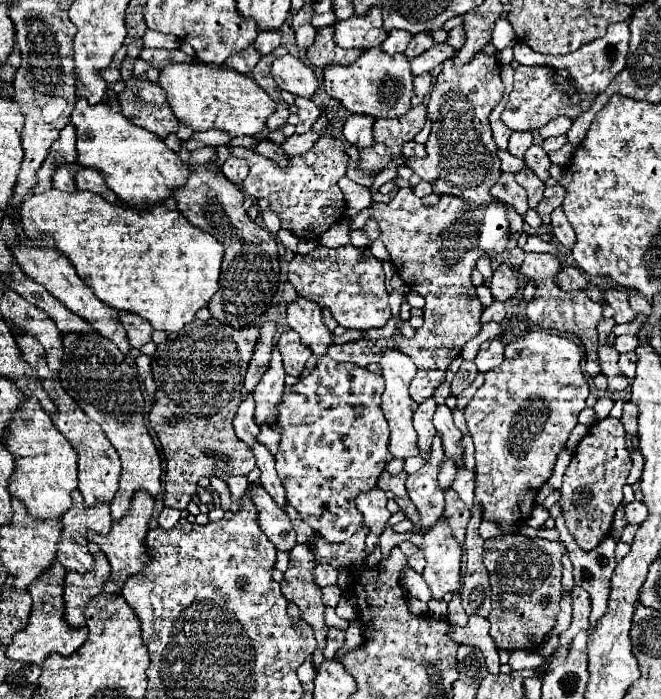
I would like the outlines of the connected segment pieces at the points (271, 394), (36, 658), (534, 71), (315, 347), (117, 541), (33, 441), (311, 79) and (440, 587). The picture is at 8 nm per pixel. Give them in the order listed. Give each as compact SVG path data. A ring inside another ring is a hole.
M274 346L270 368L262 376L262 380L254 392L254 400L256 400L254 420L258 426L276 424L276 418L278 418L276 406L280 404L280 396L284 392L284 378L286 378L286 372L282 368L282 356L280 356L278 348Z
M52 562L48 570L28 586L28 594L32 596L32 614L30 614L28 626L22 632L16 632L14 642L6 648L8 658L20 660L20 662L42 664L48 654L58 652L62 656L70 656L76 648L80 648L80 644L84 644L88 636L86 626L74 628L64 618L64 598L62 598L64 578L66 578L66 568L58 562Z
M518 66L514 74L514 90L502 112L502 120L510 130L538 130L558 116L570 116L572 120L582 114L580 92L556 70L546 66Z
M298 298L296 302L288 304L286 320L288 326L300 334L302 344L308 346L314 356L324 356L328 346L334 344L332 332L322 324L318 304Z
M138 490L134 496L132 496L132 504L130 504L130 510L126 512L124 518L112 522L112 530L108 534L96 534L96 532L89 530L86 534L86 538L90 542L96 542L100 546L100 550L106 554L110 566L112 566L112 572L110 572L110 578L108 582L104 584L104 592L120 592L120 588L124 586L124 582L134 576L136 572L142 570L144 564L148 564L150 556L146 552L146 532L148 532L148 522L150 522L150 516L152 516L152 506L154 506L154 498L146 492L146 490Z
M24 396L20 412L6 424L4 444L14 456L14 472L8 490L14 498L26 504L32 518L60 518L72 506L72 490L78 486L76 450L56 430L50 416L42 410L40 402L32 396Z
M286 54L286 56L274 60L272 78L276 80L276 84L282 90L286 90L294 96L312 98L318 90L318 80L316 80L316 74L312 72L312 68L302 64L292 54Z
M446 520L436 522L420 544L420 550L426 558L424 580L432 590L434 598L444 598L448 592L460 588L460 554L462 548L452 534L452 528Z

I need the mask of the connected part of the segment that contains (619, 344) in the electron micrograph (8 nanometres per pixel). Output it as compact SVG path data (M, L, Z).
M618 336L614 340L614 346L618 352L632 352L638 348L638 344L640 344L640 340L636 336Z

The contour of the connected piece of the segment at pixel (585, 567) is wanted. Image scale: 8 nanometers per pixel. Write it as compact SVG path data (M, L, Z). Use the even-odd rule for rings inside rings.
M560 514L556 518L556 528L560 530L560 540L566 544L566 550L568 550L568 556L574 564L574 582L578 586L582 586L588 594L590 594L590 604L592 604L592 612L590 612L590 624L592 628L596 626L596 620L600 620L600 616L606 612L608 608L608 592L610 592L610 578L612 578L612 572L616 568L616 560L614 560L614 548L616 548L616 542L612 536L604 538L594 550L586 552L582 548L578 548L578 544L574 542L574 538L570 536L566 524L564 524L564 516Z

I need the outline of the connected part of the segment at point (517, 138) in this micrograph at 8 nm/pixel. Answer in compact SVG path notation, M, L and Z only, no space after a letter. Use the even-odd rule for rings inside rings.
M512 132L510 144L508 144L508 152L524 158L524 152L532 146L532 132Z

